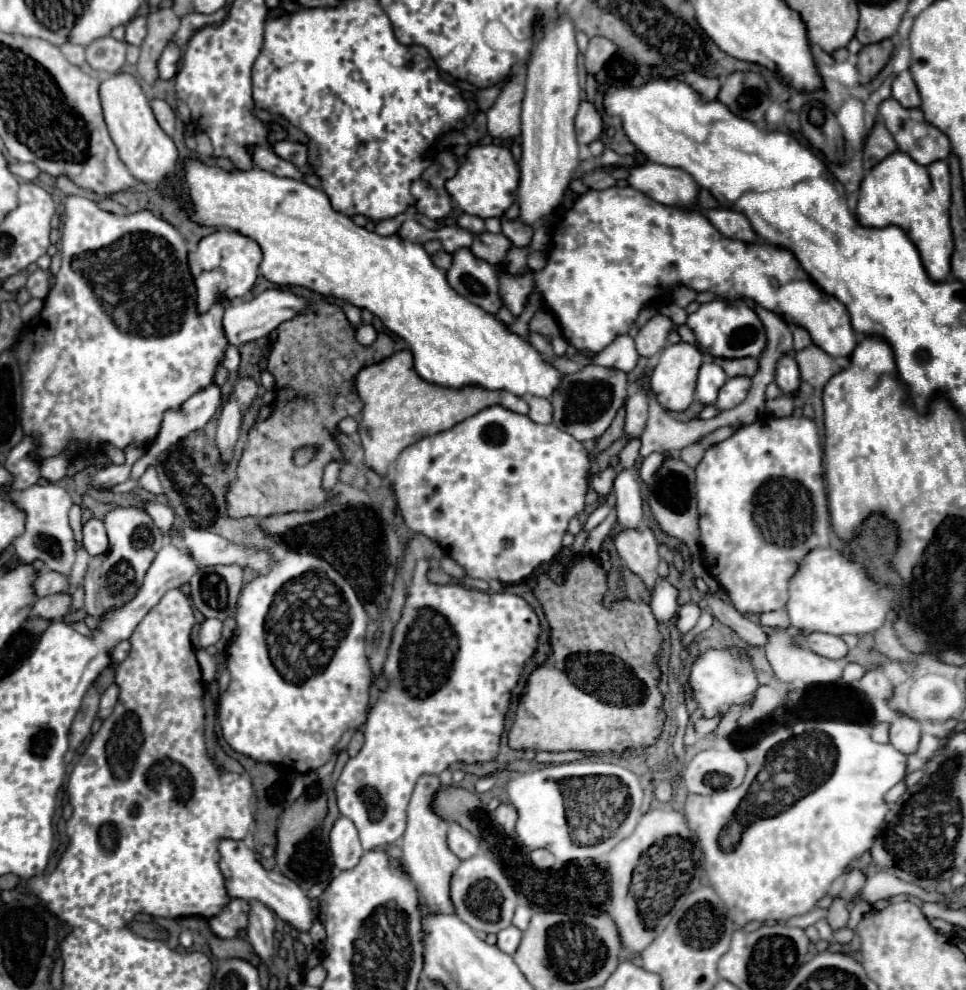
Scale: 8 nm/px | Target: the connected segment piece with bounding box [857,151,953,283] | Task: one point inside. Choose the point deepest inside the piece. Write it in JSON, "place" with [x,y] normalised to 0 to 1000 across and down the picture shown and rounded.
{"place":[930,194]}

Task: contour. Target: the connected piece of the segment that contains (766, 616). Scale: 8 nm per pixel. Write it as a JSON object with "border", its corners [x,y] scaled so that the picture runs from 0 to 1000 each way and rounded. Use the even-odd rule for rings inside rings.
{"border":[[[798,617],[798,619],[790,619],[788,623],[788,631],[798,631],[798,633],[817,633],[817,623],[815,619],[808,617]]]}

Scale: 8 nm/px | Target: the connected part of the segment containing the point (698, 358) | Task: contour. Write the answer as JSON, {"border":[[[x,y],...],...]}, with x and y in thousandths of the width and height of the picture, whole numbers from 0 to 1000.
{"border":[[[699,346],[688,351],[672,385],[678,403],[688,415],[709,415],[715,409],[719,401],[719,387],[722,387],[722,377],[726,367],[728,367],[726,355],[713,346]]]}

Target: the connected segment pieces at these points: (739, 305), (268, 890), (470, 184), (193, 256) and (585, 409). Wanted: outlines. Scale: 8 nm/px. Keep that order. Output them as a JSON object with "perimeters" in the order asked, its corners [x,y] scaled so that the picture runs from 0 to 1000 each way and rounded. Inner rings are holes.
{"perimeters":[[[[751,302],[728,306],[719,316],[713,318],[711,328],[722,338],[724,348],[730,351],[736,361],[744,361],[744,363],[786,361],[794,346],[792,330],[788,322],[784,322],[782,312],[771,302],[763,302],[763,306],[757,306],[757,308],[753,308]]],[[[229,847],[227,849],[227,864],[229,864],[227,876],[229,876],[229,882],[233,886],[233,896],[235,896],[239,906],[254,908],[254,910],[270,910],[278,918],[283,918],[289,928],[297,930],[305,938],[320,940],[320,936],[322,936],[322,932],[326,928],[324,912],[305,890],[301,890],[299,886],[295,886],[295,884],[287,882],[287,880],[272,878],[270,870],[266,868],[266,860],[258,858],[258,854],[254,849]]],[[[490,146],[479,165],[473,171],[473,177],[461,183],[461,191],[467,197],[469,205],[486,217],[494,217],[498,221],[519,219],[531,205],[533,193],[537,187],[537,169],[525,148],[519,146]]],[[[229,231],[208,241],[206,249],[196,256],[196,270],[204,288],[204,312],[210,316],[223,306],[223,302],[252,300],[262,290],[268,278],[268,266],[270,266],[268,247],[245,233]]],[[[604,369],[597,377],[585,377],[577,395],[570,401],[575,413],[575,429],[591,437],[599,445],[620,443],[633,429],[639,413],[649,403],[649,379],[641,373],[628,373],[622,369]]]]}

